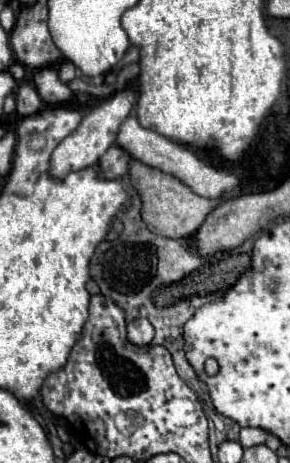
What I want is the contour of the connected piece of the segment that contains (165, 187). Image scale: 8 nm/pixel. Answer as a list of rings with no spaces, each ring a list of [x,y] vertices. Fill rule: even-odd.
[[[130,159],[128,175],[130,175],[130,183],[134,185],[134,189],[138,191],[140,199],[142,199],[142,221],[148,225],[148,229],[152,233],[162,235],[162,237],[170,237],[170,239],[190,237],[192,233],[196,233],[196,227],[200,227],[200,223],[206,219],[208,211],[212,211],[212,207],[216,207],[216,203],[218,203],[214,199],[204,199],[204,197],[192,193],[176,177],[156,171],[136,159],[134,161]]]

